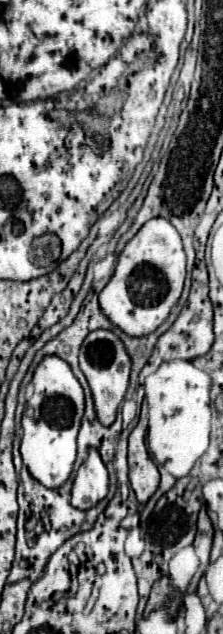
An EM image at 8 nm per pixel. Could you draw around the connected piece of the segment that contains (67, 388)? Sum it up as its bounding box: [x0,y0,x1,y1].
[20,356,84,488]

